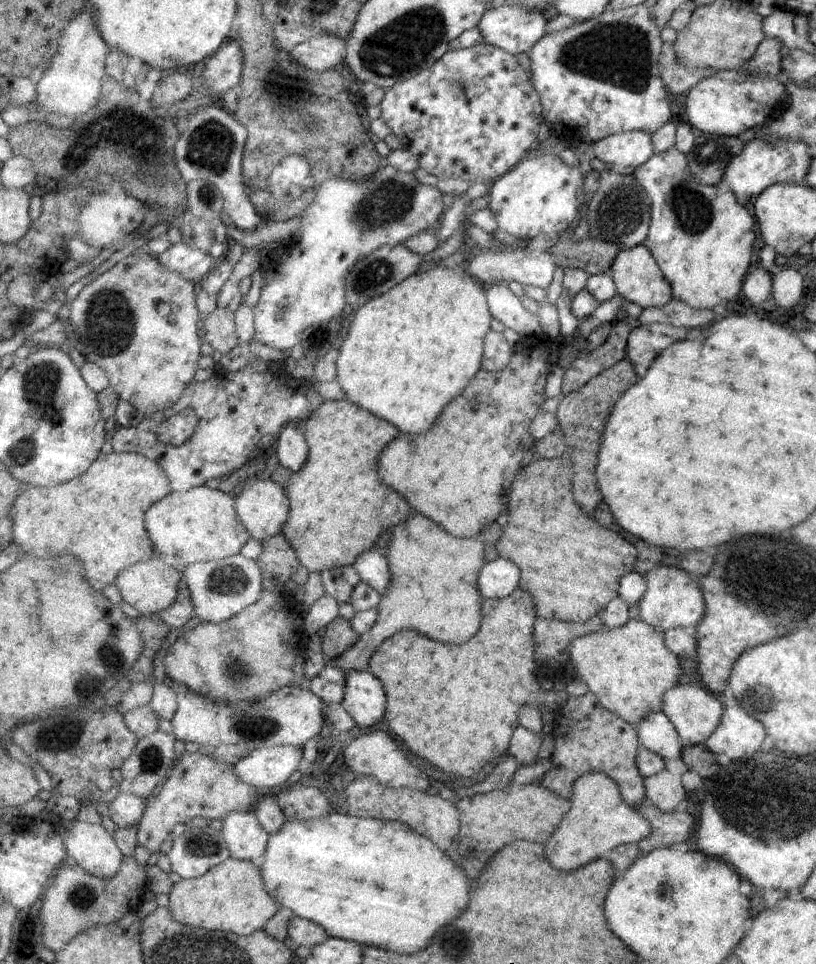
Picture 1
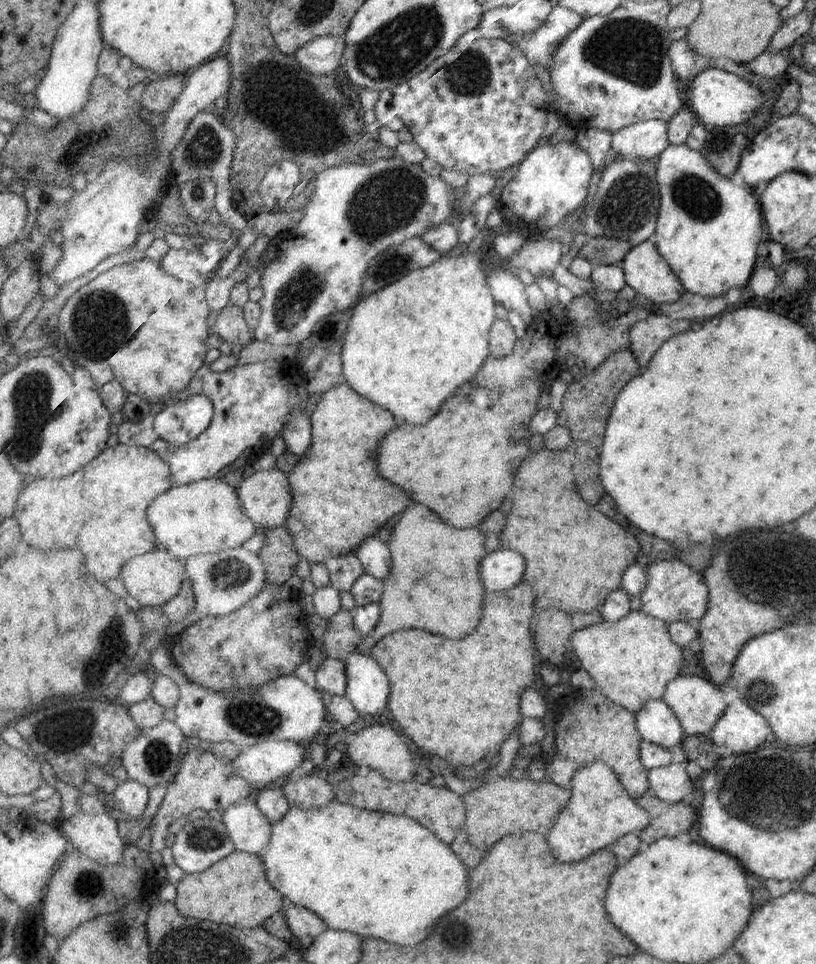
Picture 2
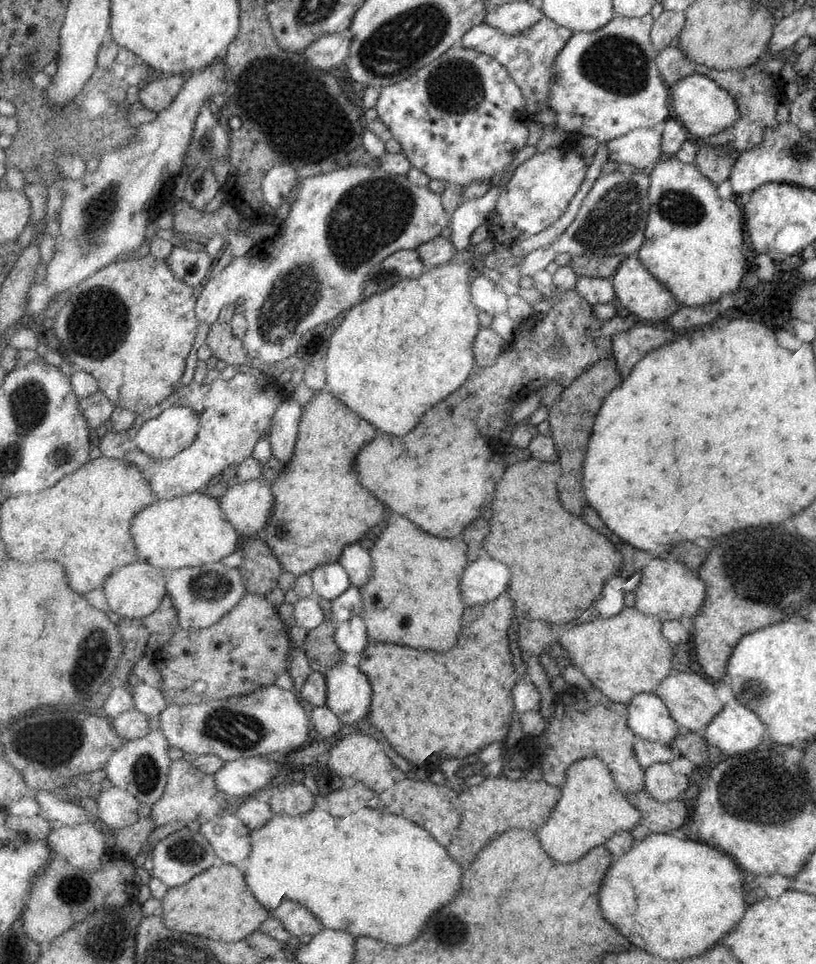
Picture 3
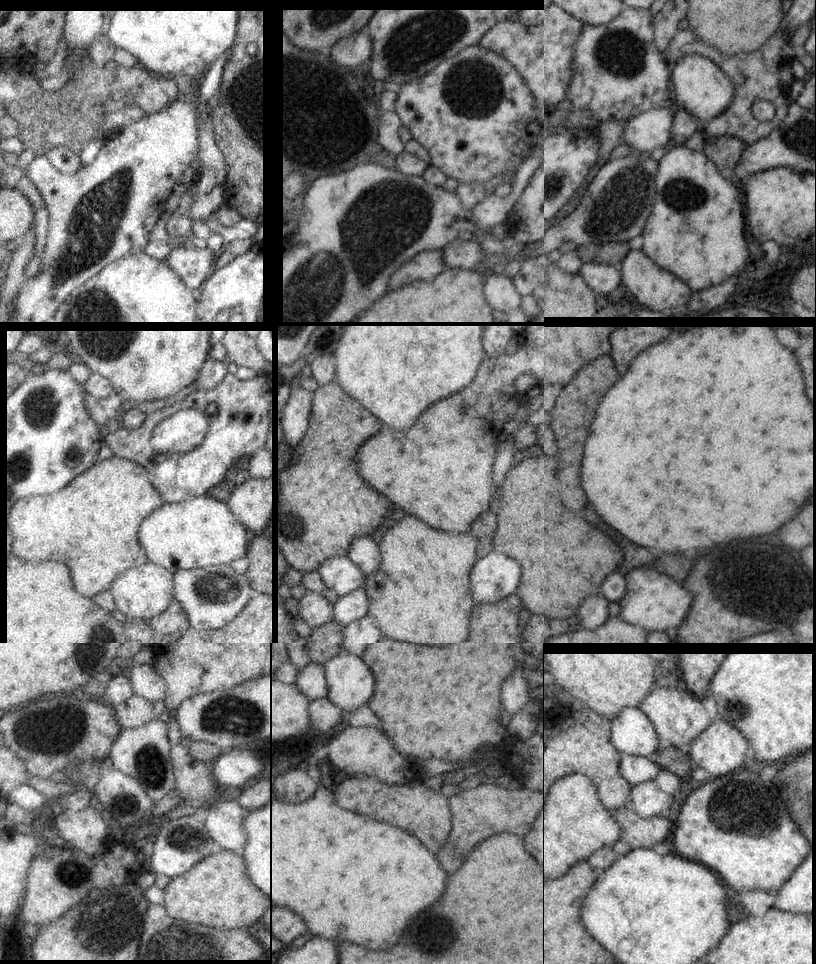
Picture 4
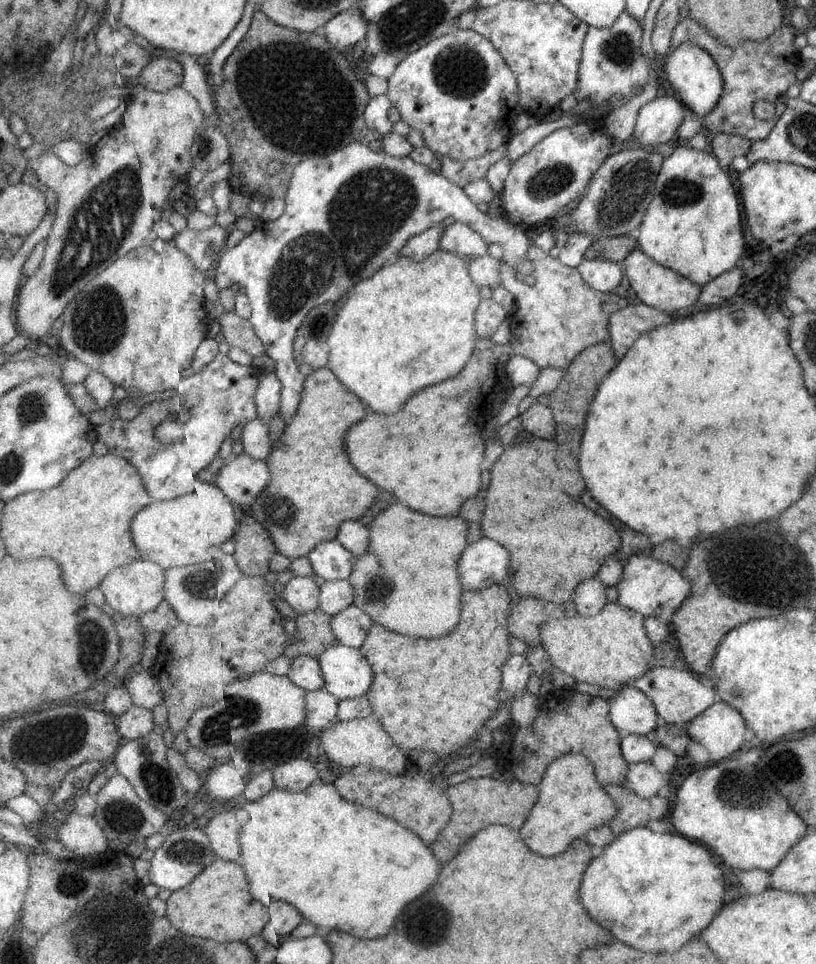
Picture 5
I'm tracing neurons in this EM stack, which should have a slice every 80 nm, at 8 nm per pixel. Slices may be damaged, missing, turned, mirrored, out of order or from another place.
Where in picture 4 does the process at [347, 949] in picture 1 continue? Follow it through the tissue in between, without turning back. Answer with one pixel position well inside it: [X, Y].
[316, 962]

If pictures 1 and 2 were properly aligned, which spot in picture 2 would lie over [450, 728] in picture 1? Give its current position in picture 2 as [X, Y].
[457, 722]

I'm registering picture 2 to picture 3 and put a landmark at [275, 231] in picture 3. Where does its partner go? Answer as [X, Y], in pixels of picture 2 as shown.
[289, 218]

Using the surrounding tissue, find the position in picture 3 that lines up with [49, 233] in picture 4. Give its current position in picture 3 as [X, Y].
[51, 229]

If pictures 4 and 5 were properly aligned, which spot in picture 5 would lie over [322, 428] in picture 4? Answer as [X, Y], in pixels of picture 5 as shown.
[315, 416]

